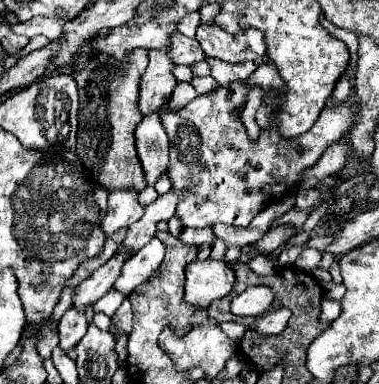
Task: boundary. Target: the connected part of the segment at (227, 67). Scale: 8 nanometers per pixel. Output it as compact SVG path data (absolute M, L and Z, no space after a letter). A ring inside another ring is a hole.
M207 58L207 62L211 64L211 76L219 82L219 84L229 84L235 80L245 80L253 74L253 70L257 68L253 62L241 62L241 64L225 64L225 62L217 62L213 58Z

